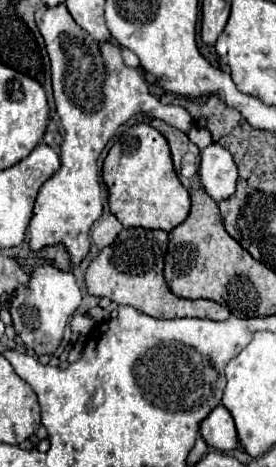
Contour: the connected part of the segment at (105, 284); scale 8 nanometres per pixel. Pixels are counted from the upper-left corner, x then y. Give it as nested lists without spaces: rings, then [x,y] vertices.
[[[123,229],[119,237],[91,261],[85,275],[87,293],[93,297],[107,297],[117,305],[131,305],[137,311],[157,319],[177,317],[205,317],[213,321],[225,321],[229,309],[209,299],[181,299],[173,295],[163,281],[163,255],[167,251],[165,231],[145,229]]]

